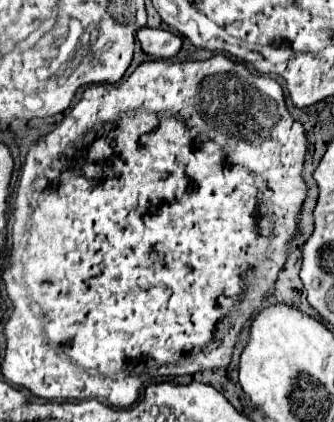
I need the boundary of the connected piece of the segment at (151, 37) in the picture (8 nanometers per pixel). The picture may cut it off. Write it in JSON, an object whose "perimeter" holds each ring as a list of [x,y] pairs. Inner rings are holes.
{"perimeter":[[[142,27],[136,35],[142,45],[142,51],[156,59],[172,59],[182,49],[182,37],[174,35],[170,31]]]}

